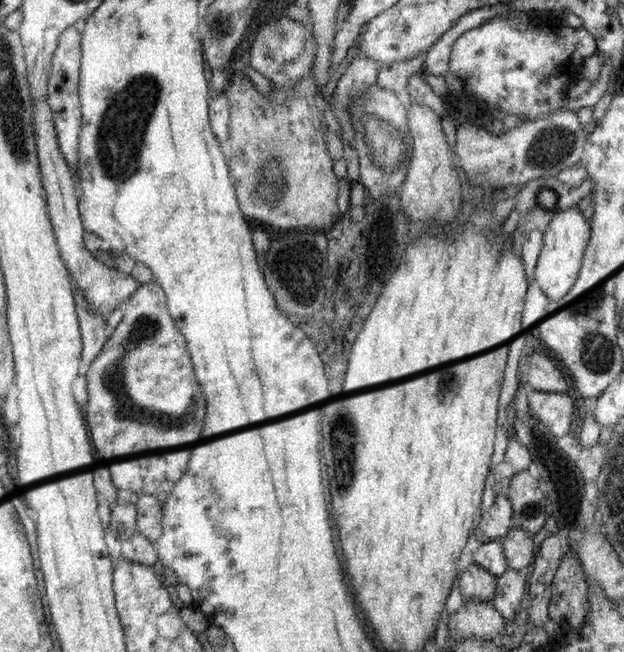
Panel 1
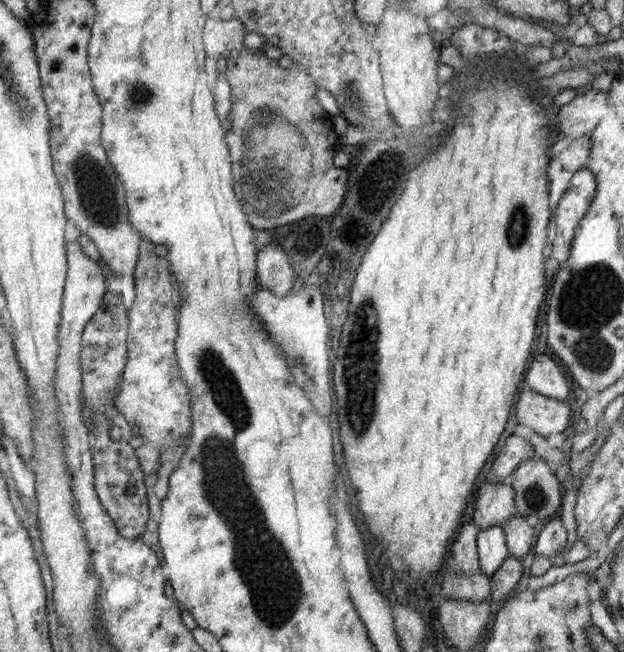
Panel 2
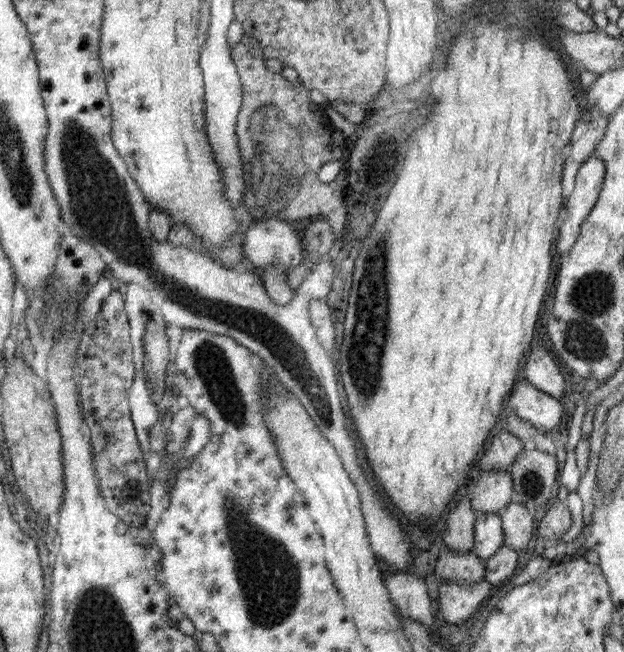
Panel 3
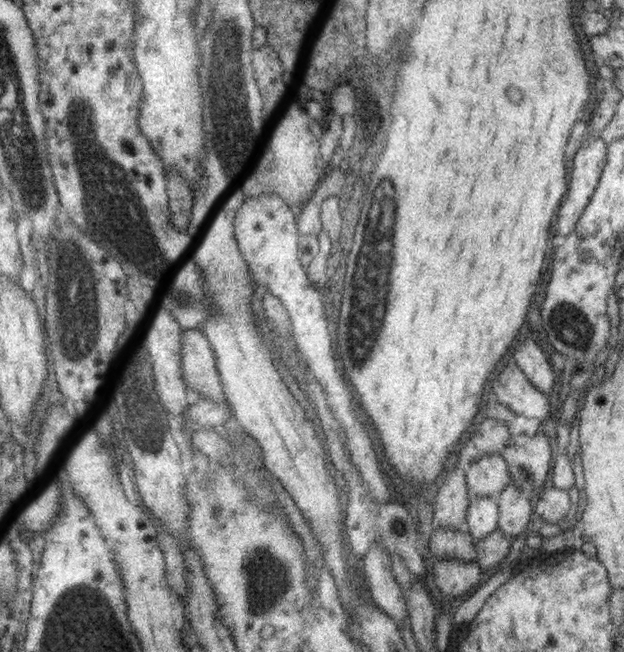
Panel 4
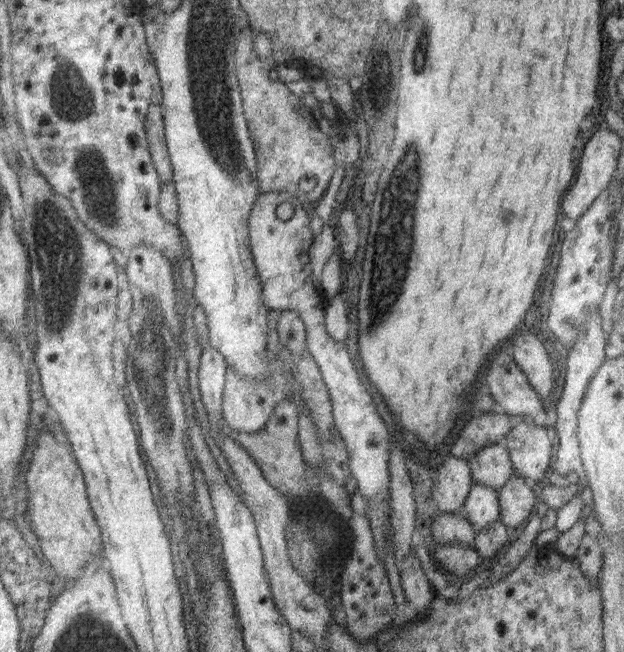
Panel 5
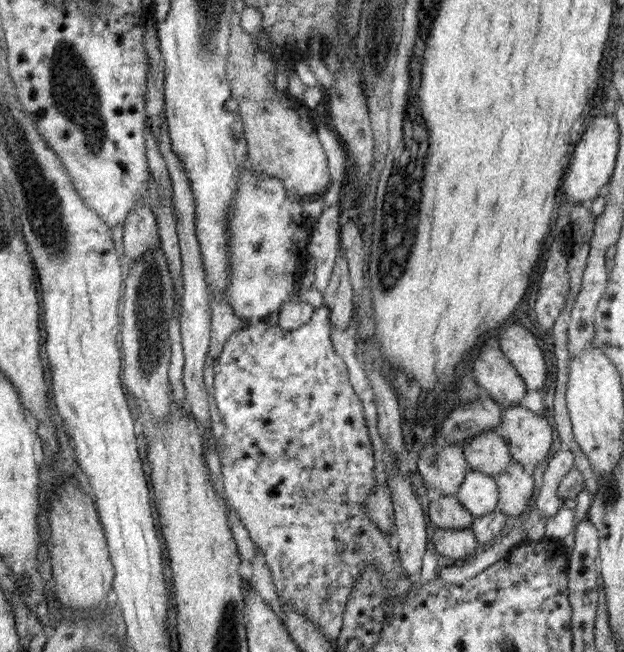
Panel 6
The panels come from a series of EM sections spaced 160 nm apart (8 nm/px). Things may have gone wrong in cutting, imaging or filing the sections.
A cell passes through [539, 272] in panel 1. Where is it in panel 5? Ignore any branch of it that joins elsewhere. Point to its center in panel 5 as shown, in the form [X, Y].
[599, 162]

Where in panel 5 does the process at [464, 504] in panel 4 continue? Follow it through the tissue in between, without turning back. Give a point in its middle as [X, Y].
[450, 493]

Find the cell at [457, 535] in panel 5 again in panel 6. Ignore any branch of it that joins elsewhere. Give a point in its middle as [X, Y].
[448, 513]

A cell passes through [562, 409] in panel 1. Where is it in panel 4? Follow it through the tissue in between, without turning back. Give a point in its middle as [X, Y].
[512, 387]

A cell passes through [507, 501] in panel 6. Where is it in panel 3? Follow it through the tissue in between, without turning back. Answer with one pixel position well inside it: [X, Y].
[519, 526]

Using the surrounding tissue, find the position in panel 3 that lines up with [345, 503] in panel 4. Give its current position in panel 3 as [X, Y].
[352, 507]

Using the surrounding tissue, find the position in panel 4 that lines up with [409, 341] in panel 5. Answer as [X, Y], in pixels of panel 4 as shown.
[401, 336]

